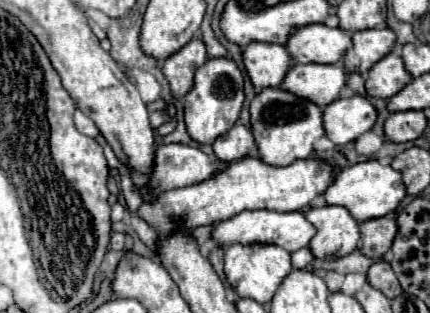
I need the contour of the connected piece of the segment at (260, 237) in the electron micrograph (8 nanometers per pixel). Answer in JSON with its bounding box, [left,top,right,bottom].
[212,211,316,253]

